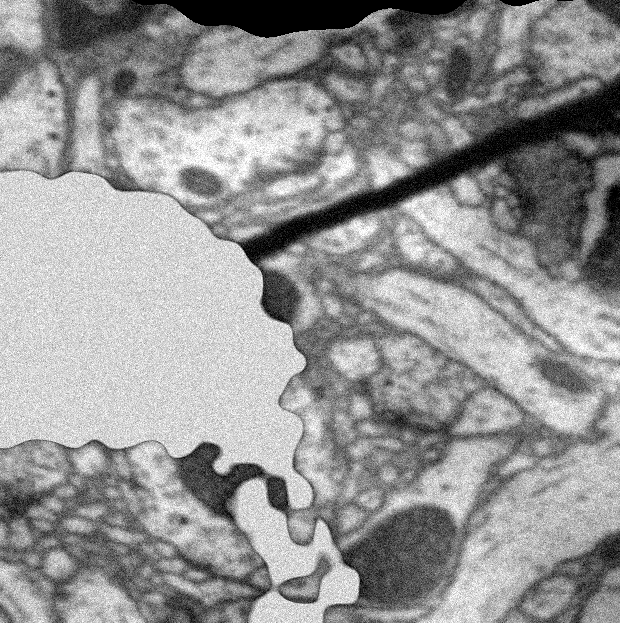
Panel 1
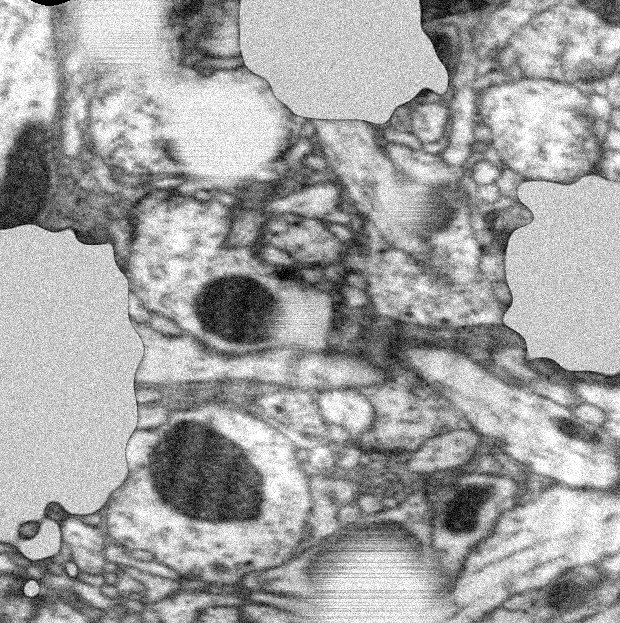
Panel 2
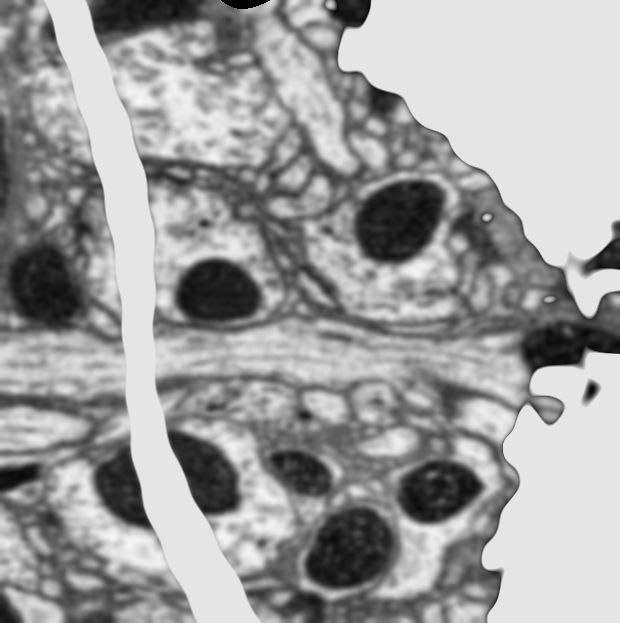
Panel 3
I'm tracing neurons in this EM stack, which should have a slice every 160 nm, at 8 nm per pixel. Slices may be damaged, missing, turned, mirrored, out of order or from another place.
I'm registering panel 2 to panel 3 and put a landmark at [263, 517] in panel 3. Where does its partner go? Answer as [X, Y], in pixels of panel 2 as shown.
[287, 531]

